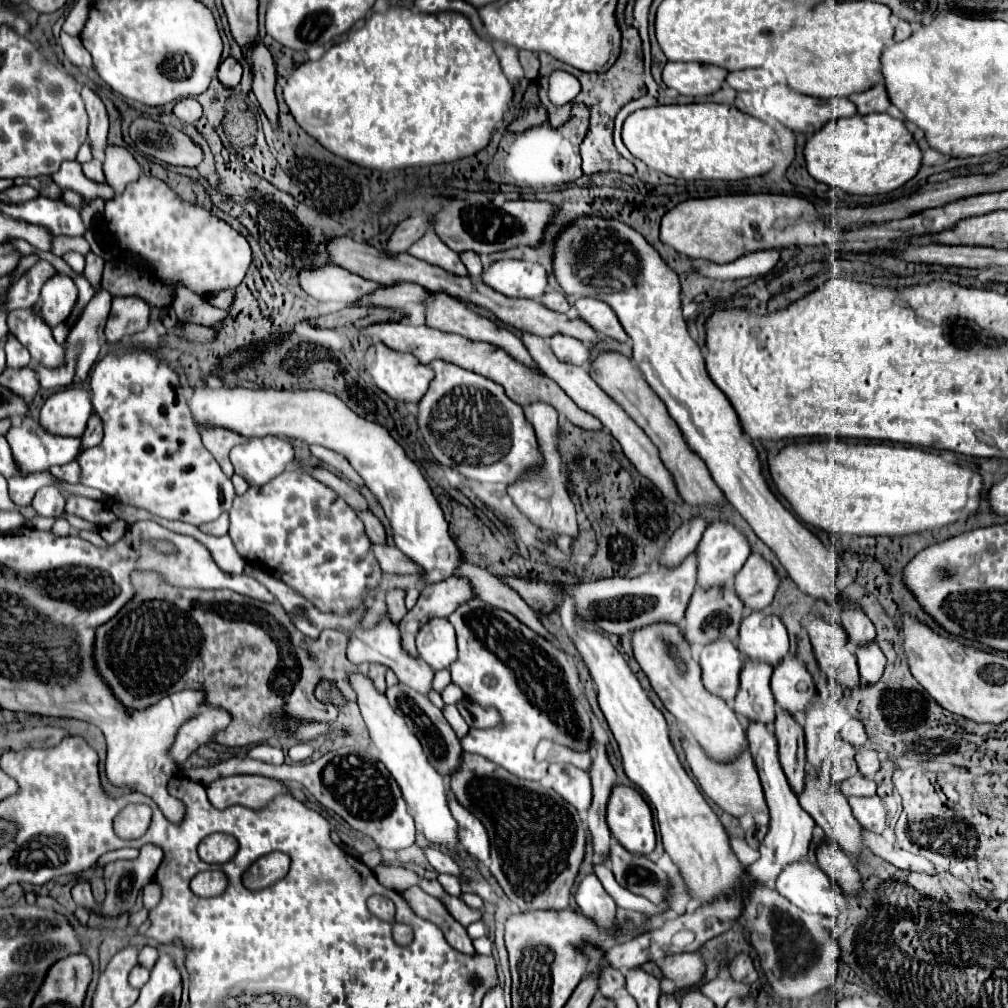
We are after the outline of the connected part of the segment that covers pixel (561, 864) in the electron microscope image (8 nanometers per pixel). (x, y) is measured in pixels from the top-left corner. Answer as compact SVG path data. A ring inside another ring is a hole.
M464 754L462 766L452 776L450 782L452 794L458 798L458 802L470 812L482 820L482 824L488 830L490 836L490 854L492 864L490 872L502 886L504 894L518 904L520 910L562 910L568 906L570 888L578 876L580 864L584 860L584 848L586 848L586 830L580 822L578 812L572 804L566 804L562 796L558 796L552 788L544 788L540 782L534 780L522 780L504 768L498 768L496 764L490 764L484 756L478 754Z

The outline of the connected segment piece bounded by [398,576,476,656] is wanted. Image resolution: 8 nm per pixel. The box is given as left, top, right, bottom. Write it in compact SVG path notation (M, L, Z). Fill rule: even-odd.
M452 576L438 584L424 586L416 606L404 616L404 620L398 624L402 632L402 644L406 644L406 652L412 652L410 656L418 656L416 650L416 634L428 620L436 616L450 616L460 604L466 600L474 600L474 588L470 588L470 582L464 576Z

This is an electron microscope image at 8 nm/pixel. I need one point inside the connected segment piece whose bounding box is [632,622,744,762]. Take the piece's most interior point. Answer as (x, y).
(660, 649)

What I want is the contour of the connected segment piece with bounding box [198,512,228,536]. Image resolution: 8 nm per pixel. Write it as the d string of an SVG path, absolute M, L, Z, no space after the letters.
M224 512L218 520L214 520L214 522L210 522L210 524L202 524L202 526L198 526L202 532L206 532L206 534L212 534L212 536L222 536L222 534L226 534L228 532L228 512Z

